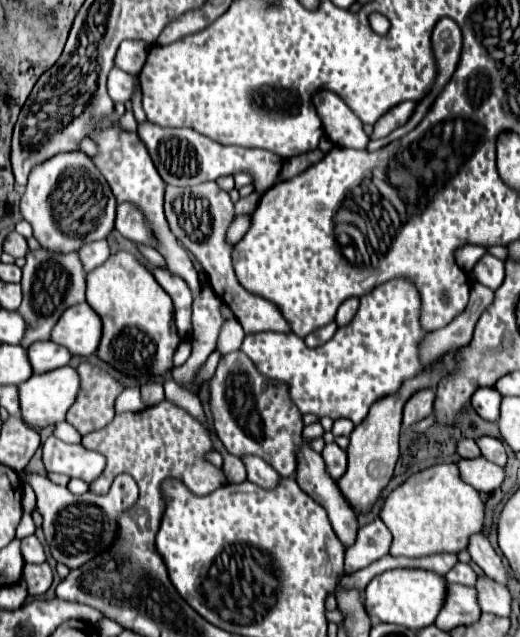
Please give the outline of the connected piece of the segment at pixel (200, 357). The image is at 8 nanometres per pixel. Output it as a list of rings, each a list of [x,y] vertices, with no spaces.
[[[206,287],[200,291],[198,297],[194,297],[192,303],[192,327],[194,327],[194,351],[190,359],[182,365],[172,369],[172,377],[180,385],[188,385],[194,379],[196,369],[208,359],[208,355],[214,351],[218,331],[224,323],[224,317],[220,315],[222,301],[214,295],[212,287]]]

